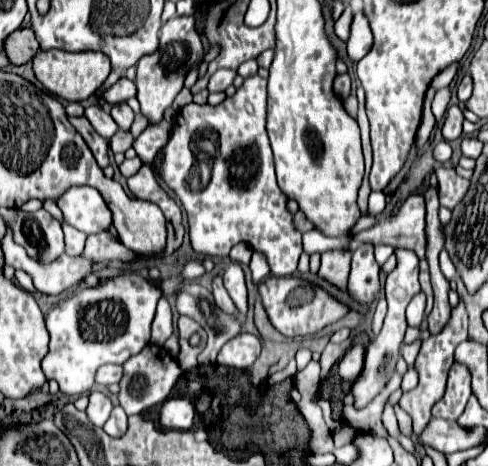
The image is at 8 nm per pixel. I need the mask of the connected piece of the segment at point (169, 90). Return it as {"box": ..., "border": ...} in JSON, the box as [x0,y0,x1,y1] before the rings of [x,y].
{"box":[136,16,204,122],"border":[[[176,16],[170,18],[160,28],[160,46],[154,54],[148,54],[140,58],[138,62],[138,74],[136,74],[136,86],[138,86],[138,100],[142,114],[150,118],[150,122],[160,122],[164,110],[174,102],[178,92],[184,88],[186,74],[198,66],[204,58],[204,46],[200,40],[200,34],[196,32],[196,22],[192,16]]]}

